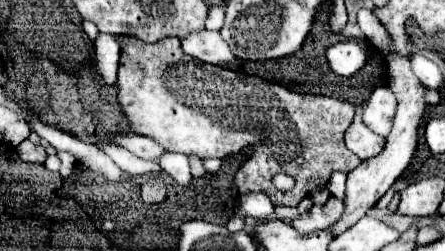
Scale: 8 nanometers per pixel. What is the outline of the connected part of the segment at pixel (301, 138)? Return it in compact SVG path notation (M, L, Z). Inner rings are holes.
M117 36L121 44L117 100L135 134L153 138L161 148L171 152L195 154L199 158L225 158L237 154L245 146L255 146L253 156L235 174L235 186L239 194L265 192L273 204L299 206L299 202L311 192L313 186L325 186L333 172L351 172L361 162L351 150L347 150L343 136L353 122L355 108L349 102L327 96L305 96L287 90L279 84L271 84L257 76L233 72L221 66L201 62L181 50L179 38L163 38L147 44L137 38ZM275 174L289 174L295 178L295 186L289 192L279 192L273 186Z

